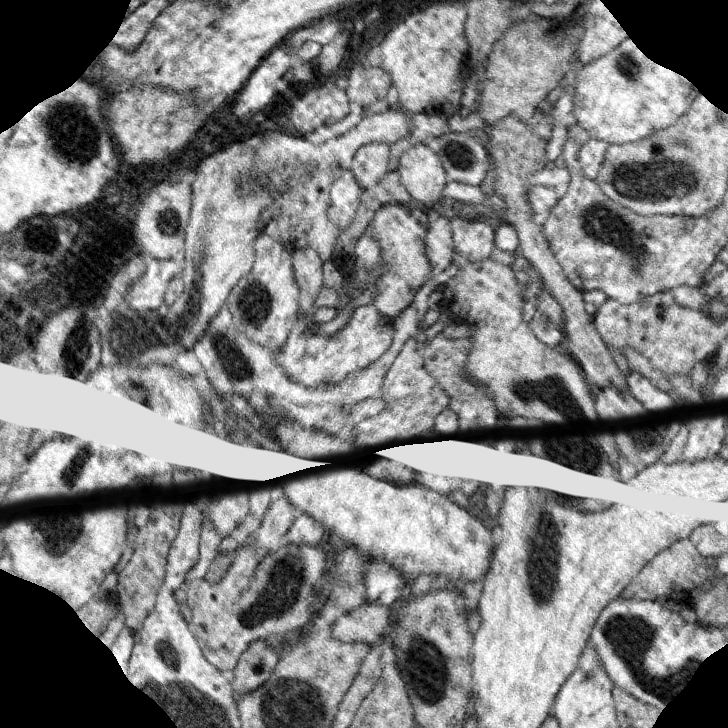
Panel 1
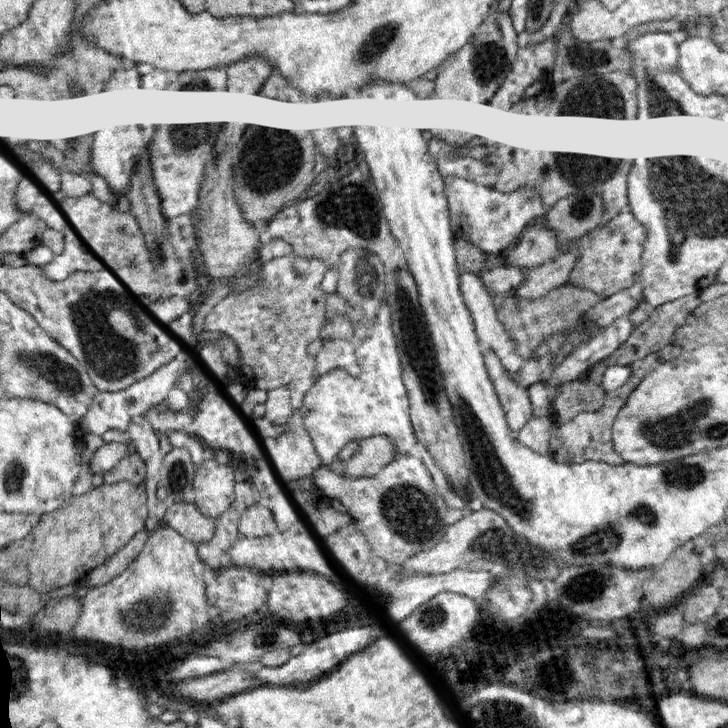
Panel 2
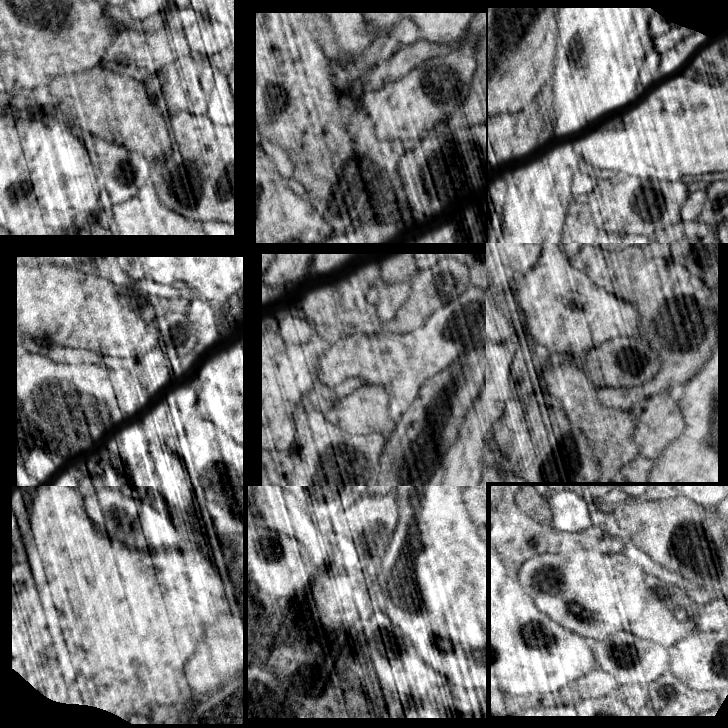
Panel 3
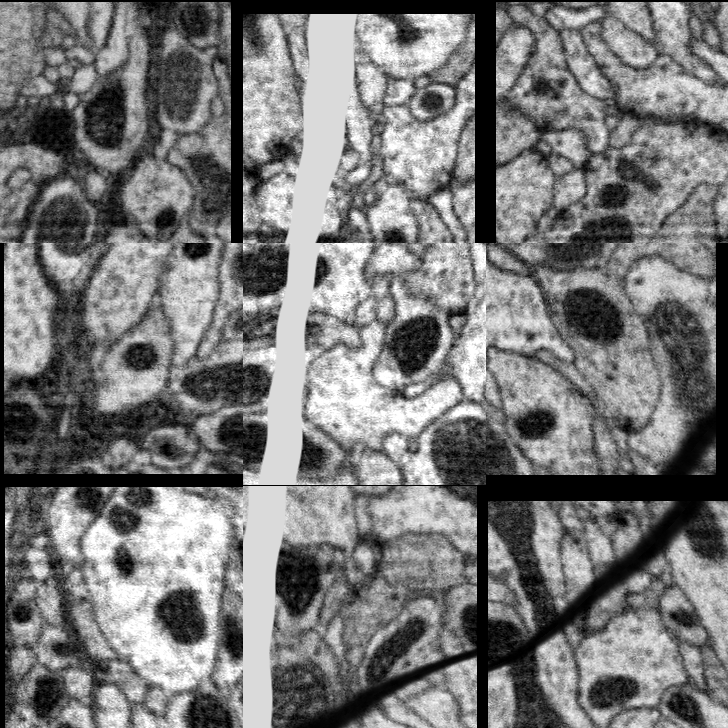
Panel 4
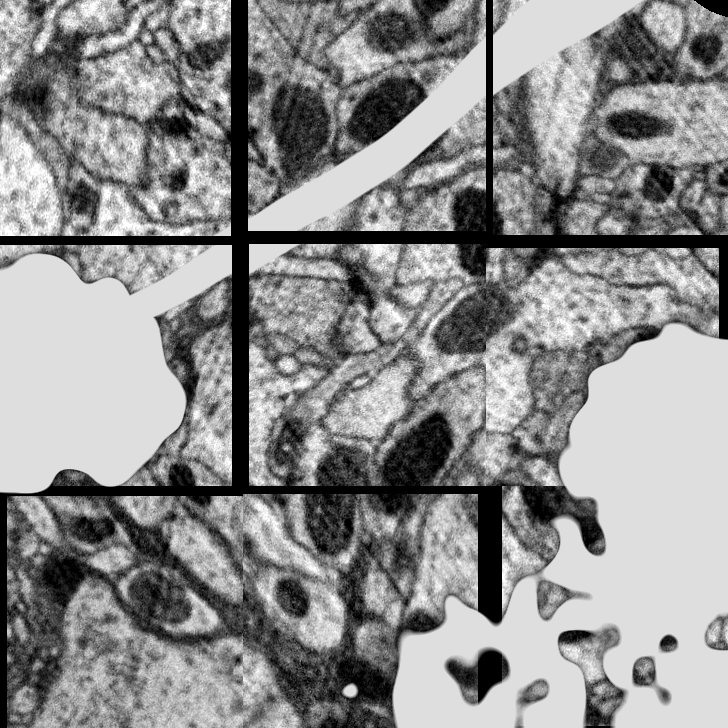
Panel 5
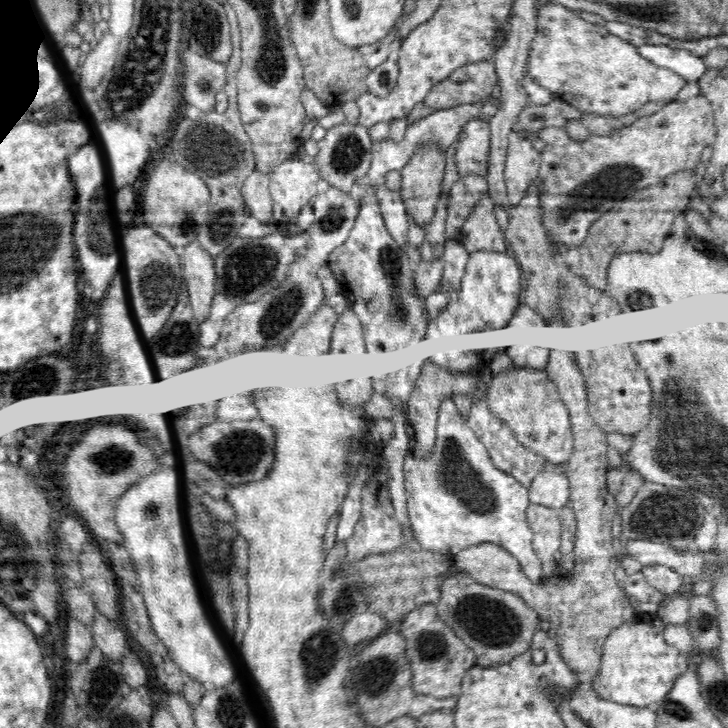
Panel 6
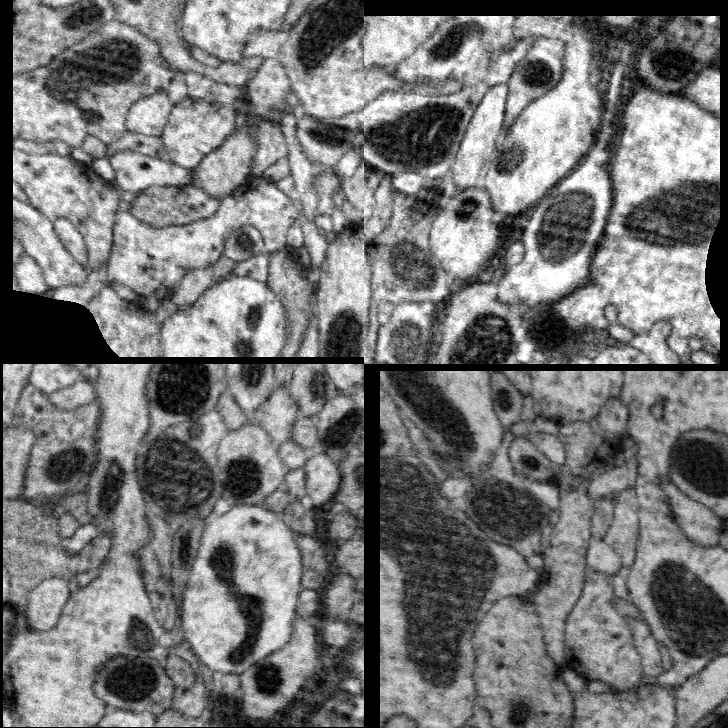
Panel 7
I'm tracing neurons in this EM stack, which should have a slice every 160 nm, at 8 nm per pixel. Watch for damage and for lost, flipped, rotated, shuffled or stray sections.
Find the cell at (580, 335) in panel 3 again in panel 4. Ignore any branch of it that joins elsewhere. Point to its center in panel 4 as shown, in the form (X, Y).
(466, 478)

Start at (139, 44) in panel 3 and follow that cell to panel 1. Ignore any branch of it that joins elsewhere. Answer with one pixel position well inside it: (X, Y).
(682, 169)

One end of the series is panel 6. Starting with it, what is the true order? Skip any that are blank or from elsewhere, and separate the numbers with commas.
6, 7, 4, 5, 3, 2, 1

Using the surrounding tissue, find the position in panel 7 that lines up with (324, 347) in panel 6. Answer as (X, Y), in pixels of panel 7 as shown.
(392, 32)

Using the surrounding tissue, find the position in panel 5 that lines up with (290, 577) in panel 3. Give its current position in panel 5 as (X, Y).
(325, 636)

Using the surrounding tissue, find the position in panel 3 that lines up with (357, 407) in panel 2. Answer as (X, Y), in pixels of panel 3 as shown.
(367, 374)

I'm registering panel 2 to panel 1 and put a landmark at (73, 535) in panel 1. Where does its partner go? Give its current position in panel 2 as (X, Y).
(695, 395)

